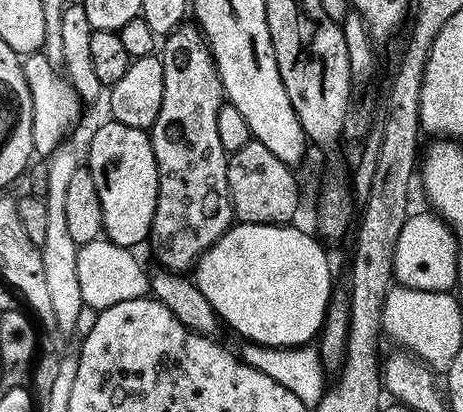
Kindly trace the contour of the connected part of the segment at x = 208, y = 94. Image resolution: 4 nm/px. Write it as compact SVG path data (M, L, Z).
M188 26L175 27L159 48L162 77L166 77L166 89L162 89L162 109L158 109L158 117L150 128L160 178L150 244L152 243L152 251L160 262L157 264L163 270L177 273L191 272L201 253L213 247L234 223L228 188L229 152L225 151L222 145L222 137L218 137L218 113L226 103L224 86L203 31L199 26Z

